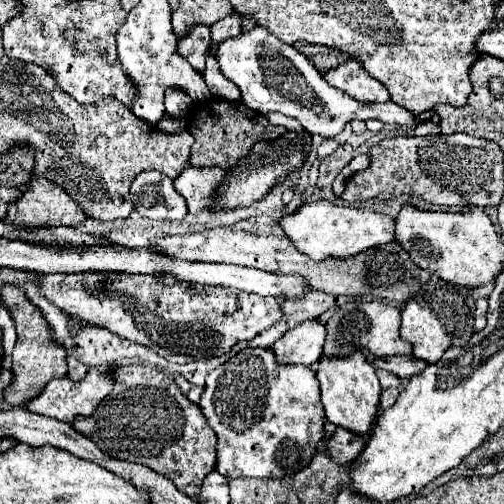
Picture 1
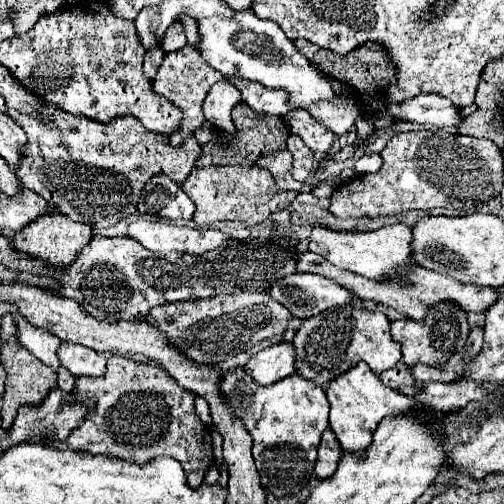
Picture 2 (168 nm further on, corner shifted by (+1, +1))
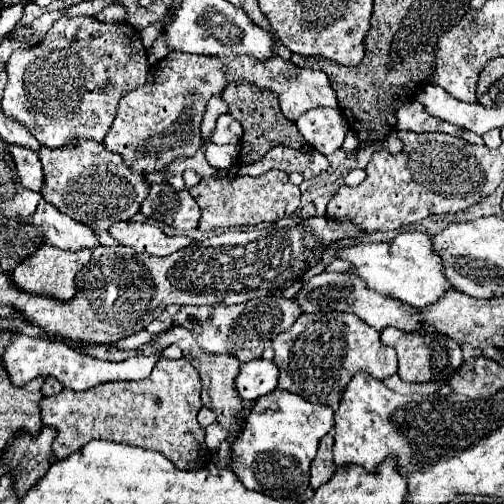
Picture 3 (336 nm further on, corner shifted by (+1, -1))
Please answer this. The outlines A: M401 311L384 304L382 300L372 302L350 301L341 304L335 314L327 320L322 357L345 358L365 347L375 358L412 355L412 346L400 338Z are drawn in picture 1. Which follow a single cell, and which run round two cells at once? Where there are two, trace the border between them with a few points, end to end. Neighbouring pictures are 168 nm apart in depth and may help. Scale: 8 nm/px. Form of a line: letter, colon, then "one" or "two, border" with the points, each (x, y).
A: one

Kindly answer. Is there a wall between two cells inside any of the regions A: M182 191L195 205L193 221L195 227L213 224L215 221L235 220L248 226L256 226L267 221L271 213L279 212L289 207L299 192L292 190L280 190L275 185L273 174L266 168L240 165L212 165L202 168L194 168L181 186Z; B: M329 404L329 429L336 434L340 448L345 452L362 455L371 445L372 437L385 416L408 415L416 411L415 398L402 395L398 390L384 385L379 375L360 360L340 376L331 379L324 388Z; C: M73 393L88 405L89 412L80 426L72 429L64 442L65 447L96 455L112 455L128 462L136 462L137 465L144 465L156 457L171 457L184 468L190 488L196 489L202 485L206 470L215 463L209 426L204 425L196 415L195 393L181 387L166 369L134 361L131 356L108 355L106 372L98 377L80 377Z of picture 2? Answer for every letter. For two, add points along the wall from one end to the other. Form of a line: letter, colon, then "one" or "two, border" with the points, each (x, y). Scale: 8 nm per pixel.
A: one
B: one
C: one

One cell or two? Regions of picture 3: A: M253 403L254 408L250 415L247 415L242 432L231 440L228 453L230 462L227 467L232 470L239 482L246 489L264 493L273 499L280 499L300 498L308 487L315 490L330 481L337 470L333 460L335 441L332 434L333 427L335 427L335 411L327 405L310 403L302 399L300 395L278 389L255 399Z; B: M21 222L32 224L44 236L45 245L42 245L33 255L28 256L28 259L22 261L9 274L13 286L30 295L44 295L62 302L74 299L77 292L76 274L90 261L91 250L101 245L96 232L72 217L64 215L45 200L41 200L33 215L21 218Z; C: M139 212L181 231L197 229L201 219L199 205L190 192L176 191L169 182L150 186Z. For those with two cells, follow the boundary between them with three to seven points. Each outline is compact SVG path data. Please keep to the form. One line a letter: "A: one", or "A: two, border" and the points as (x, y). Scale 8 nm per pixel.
A: two, border (331, 433), (327, 433), (318, 443), (315, 457), (311, 461), (308, 471), (309, 486)
B: two, border (45, 244), (49, 243), (71, 251), (81, 248), (91, 249)
C: one

